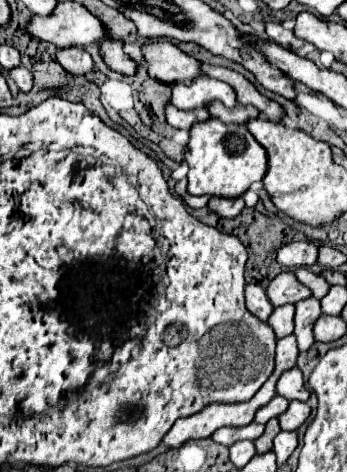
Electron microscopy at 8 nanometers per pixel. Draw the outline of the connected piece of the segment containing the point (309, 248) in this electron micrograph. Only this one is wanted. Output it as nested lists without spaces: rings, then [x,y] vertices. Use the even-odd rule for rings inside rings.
[[[290,242],[290,244],[284,244],[280,250],[278,250],[278,264],[282,266],[288,266],[288,268],[298,268],[298,266],[312,266],[316,264],[316,252],[318,252],[318,246],[314,242]]]

